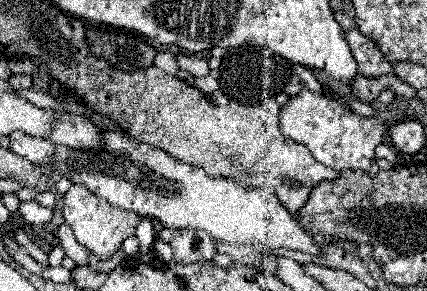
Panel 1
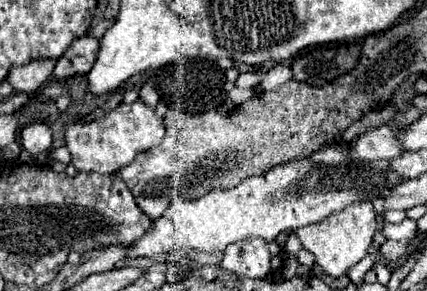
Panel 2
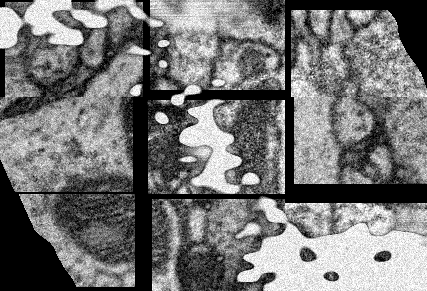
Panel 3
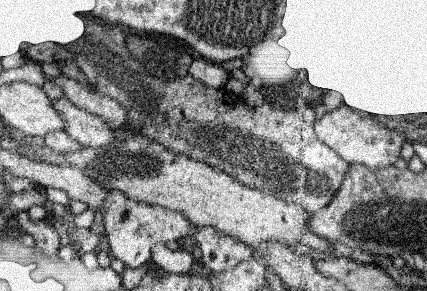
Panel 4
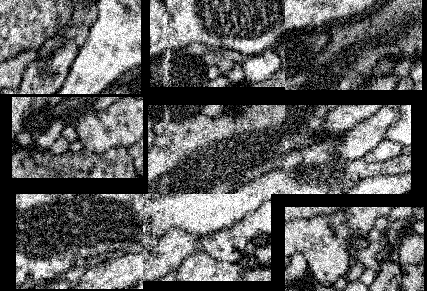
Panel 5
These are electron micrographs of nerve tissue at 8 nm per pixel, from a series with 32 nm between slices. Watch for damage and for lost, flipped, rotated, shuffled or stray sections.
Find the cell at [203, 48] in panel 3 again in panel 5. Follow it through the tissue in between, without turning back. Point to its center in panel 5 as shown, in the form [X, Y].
[123, 123]

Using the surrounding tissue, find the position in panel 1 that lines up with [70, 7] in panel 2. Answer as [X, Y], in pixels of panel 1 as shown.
[378, 5]

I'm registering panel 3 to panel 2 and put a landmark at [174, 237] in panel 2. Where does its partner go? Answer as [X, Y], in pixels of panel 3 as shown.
[300, 78]

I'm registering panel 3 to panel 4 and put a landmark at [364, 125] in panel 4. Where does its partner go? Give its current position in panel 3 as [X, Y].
[180, 46]

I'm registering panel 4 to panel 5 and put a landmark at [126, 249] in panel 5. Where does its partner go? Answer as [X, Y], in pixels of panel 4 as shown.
[350, 251]

